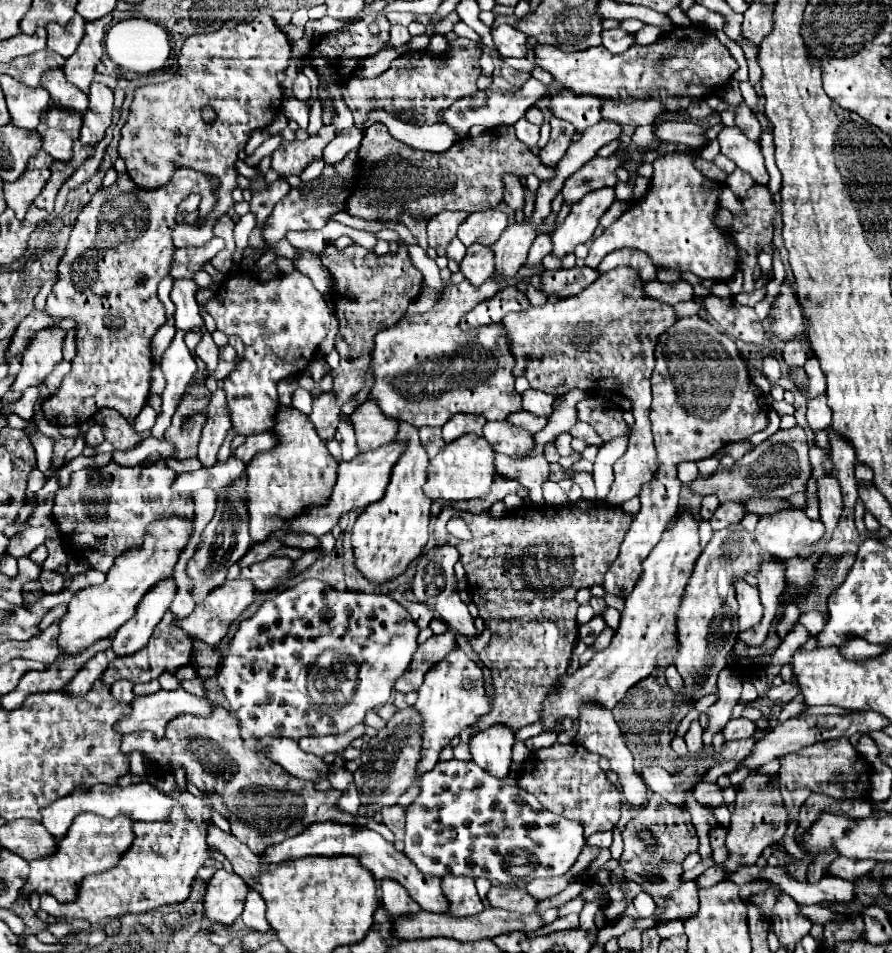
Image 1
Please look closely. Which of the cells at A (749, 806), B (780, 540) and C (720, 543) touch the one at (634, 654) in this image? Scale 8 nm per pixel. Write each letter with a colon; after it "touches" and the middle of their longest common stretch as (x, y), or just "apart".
A: apart
B: apart
C: touches (681, 599)

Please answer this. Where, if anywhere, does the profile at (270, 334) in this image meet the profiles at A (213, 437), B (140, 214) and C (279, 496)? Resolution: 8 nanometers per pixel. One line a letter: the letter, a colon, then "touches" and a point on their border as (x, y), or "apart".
A: touches (226, 408)
B: apart
C: touches (274, 418)

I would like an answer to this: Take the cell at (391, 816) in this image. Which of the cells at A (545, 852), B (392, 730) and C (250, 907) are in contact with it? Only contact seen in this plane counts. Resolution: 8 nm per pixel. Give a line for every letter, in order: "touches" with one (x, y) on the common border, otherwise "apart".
A: touches (404, 827)
B: touches (387, 806)
C: apart

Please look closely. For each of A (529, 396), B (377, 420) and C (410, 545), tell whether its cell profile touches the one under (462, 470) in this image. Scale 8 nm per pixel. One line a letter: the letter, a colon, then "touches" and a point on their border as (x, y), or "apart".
A: apart
B: apart
C: touches (425, 481)

